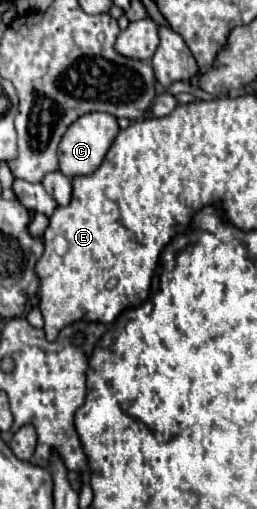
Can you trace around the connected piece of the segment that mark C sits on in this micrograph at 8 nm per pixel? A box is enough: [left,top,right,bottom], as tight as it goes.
[59,112,119,178]

